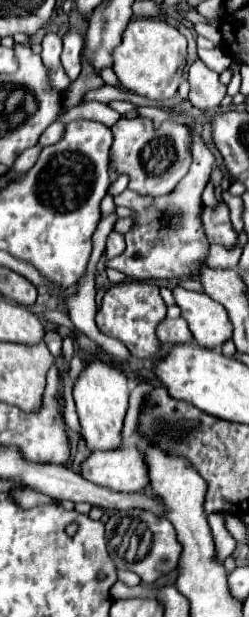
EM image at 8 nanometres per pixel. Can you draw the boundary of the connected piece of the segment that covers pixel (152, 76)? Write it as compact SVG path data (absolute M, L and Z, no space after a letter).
M132 19L124 29L120 45L114 49L112 69L118 81L152 101L164 101L176 95L186 65L186 37L164 19Z

